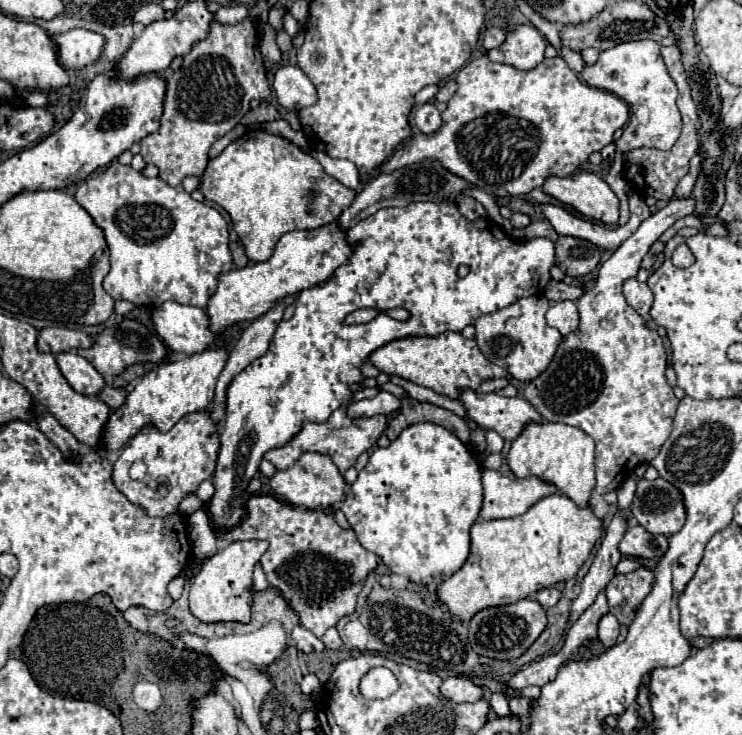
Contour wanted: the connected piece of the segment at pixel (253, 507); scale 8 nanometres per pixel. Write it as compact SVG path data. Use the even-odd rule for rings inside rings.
M253 495L247 501L247 515L243 517L243 521L227 533L217 533L217 537L227 541L265 539L269 543L269 549L267 553L263 553L261 563L269 579L269 585L281 591L281 595L297 611L301 625L317 637L323 637L323 633L329 627L333 627L343 615L351 615L355 611L355 601L363 587L363 579L367 577L367 573L371 573L377 567L377 557L359 543L353 529L347 529L347 531L341 529L331 513L297 507L297 505L279 501L271 495Z

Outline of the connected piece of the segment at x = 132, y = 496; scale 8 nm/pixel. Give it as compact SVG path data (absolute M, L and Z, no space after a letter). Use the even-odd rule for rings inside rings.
M209 411L189 413L167 433L159 433L155 427L145 427L139 435L135 435L113 465L113 485L117 485L117 489L133 505L145 509L149 517L169 517L173 513L183 515L179 511L179 503L189 493L195 493L205 479L213 477L217 453L219 433L217 425L209 417ZM137 459L143 459L143 463L147 465L147 481L143 485L137 485L137 481L129 477L129 467Z

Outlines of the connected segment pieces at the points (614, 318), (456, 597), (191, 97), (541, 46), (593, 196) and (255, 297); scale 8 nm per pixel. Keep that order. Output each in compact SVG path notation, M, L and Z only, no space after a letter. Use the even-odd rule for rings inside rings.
M693 197L671 199L601 263L595 287L577 301L581 315L577 331L563 337L551 365L523 391L545 421L575 425L595 439L595 491L599 495L615 491L637 465L651 463L673 429L679 399L665 379L663 341L627 305L621 287L625 279L637 277L641 259L663 231L693 211Z
M561 493L539 499L519 517L477 521L471 527L471 555L455 575L441 583L437 595L453 615L469 621L485 607L509 605L559 581L573 579L601 533L603 521L595 517L591 505L579 507Z
M247 17L237 25L213 23L209 37L197 41L183 57L183 65L167 81L161 127L141 141L145 163L157 165L159 177L177 187L187 175L201 175L209 161L211 145L231 131L249 111L251 99L271 95L263 59L257 47L257 31Z
M519 25L507 35L507 41L491 49L487 57L495 63L513 65L515 69L529 71L535 69L545 59L545 37L533 25Z
M577 171L571 177L549 177L543 185L543 191L553 195L555 199L559 199L565 205L571 205L573 209L577 209L581 215L595 219L595 221L603 221L605 225L617 225L619 221L619 197L613 193L613 189L595 173L587 173L587 171Z
M331 221L311 231L285 233L277 241L275 253L269 261L253 263L243 269L231 269L219 277L219 287L207 305L211 329L223 331L225 327L233 327L241 321L253 321L261 317L273 305L277 305L277 301L327 281L337 267L349 263L351 255L353 245L345 241L345 231L339 227L337 221Z

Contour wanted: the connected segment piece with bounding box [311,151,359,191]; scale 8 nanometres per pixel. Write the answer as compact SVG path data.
M311 151L311 155L321 163L321 167L325 169L327 175L333 175L339 183L343 183L349 189L359 189L359 173L357 167L351 161L341 161L341 159L331 159L325 153L317 153Z

